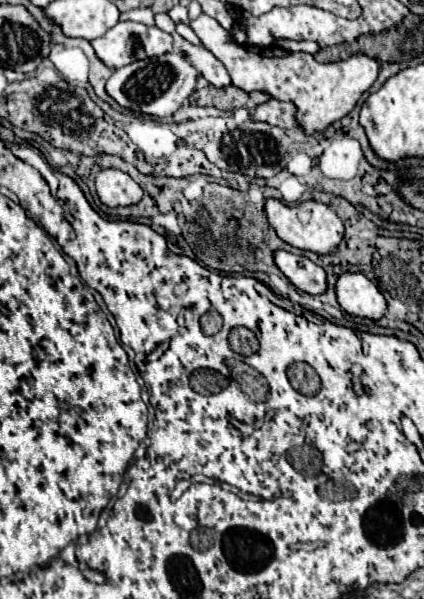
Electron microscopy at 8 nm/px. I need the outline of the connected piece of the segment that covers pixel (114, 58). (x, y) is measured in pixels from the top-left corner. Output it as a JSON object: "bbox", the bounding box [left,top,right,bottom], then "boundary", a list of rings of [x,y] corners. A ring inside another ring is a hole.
{"bbox":[91,22,173,68],"boundary":[[[117,22],[103,38],[91,40],[97,58],[109,68],[121,68],[137,60],[173,52],[173,38],[157,26]]]}

